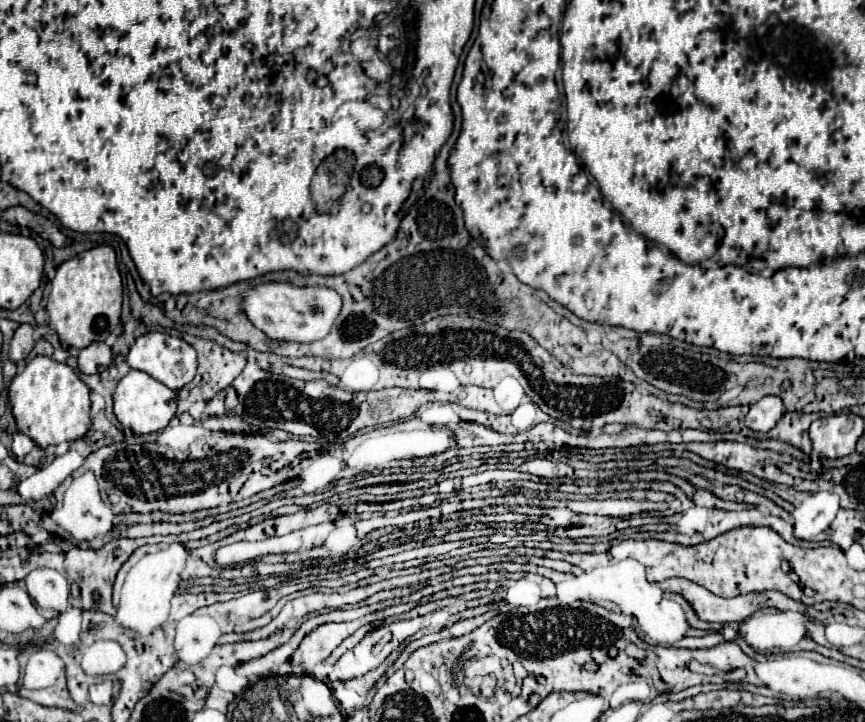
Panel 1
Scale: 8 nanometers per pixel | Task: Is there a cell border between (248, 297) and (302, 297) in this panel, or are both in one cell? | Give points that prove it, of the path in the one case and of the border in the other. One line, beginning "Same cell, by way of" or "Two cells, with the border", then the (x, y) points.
Same cell, by way of (275, 290)

